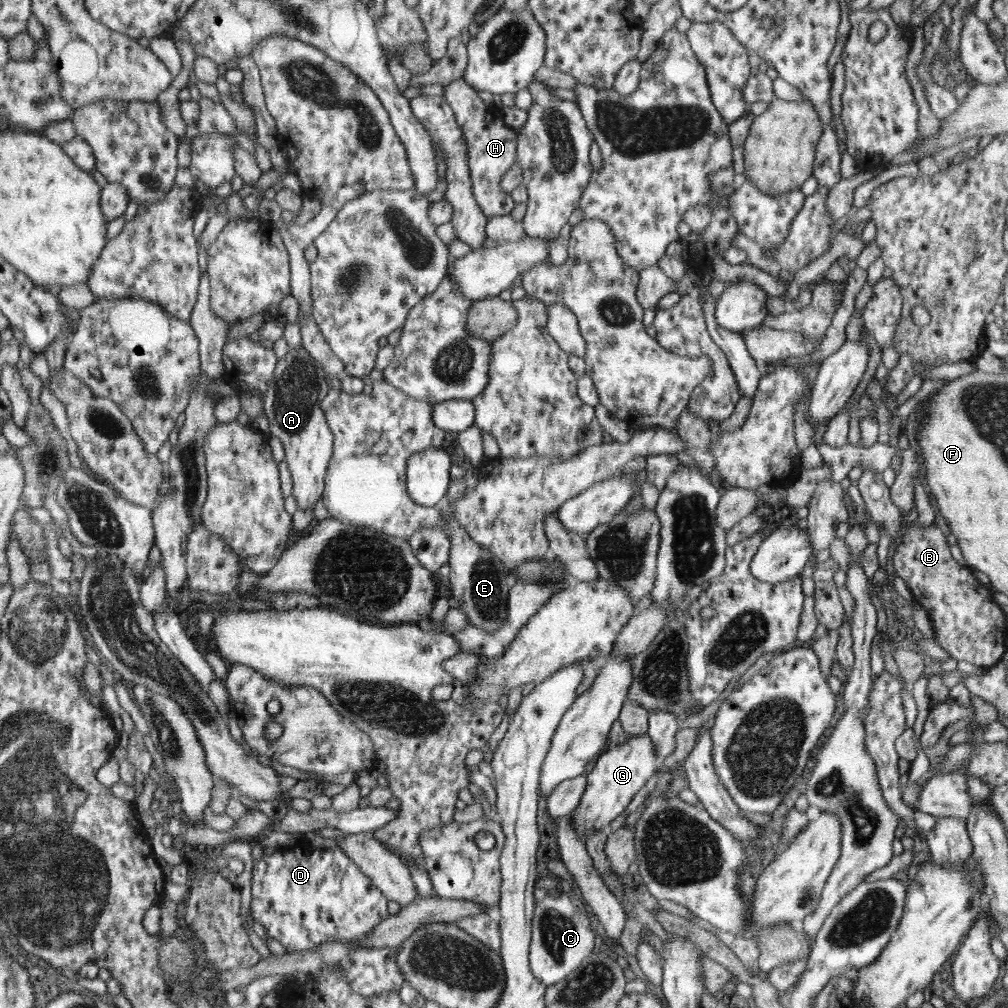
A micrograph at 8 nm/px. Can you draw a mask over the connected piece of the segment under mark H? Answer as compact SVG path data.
M463 79L444 85L443 98L449 100L456 121L465 132L469 146L469 168L473 178L473 194L486 218L510 215L515 206L511 193L502 189L505 174L516 164L516 132L506 126L502 114L494 114L490 106Z

